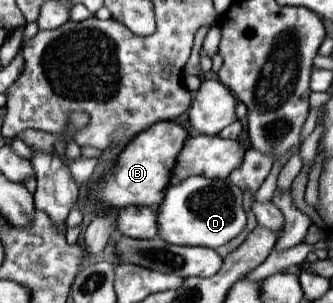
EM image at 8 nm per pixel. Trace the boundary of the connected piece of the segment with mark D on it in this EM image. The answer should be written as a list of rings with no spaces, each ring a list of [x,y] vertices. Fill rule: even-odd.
[[[191,176],[179,184],[171,184],[157,208],[157,238],[169,244],[219,248],[233,240],[247,224],[243,210],[243,194],[229,180],[209,180]]]

